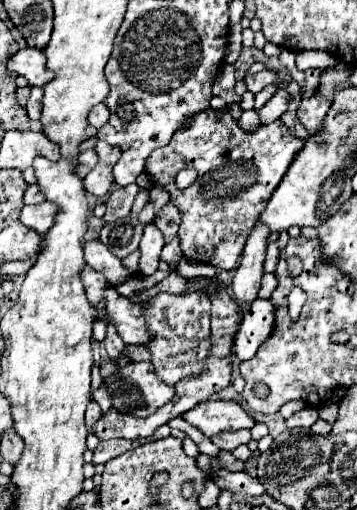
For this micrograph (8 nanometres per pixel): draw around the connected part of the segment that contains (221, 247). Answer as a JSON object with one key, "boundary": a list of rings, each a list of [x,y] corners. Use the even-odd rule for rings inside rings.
{"boundary":[[[208,108],[188,118],[188,122],[180,130],[176,130],[172,140],[164,148],[156,148],[148,156],[146,174],[150,174],[154,186],[164,186],[170,192],[172,196],[170,202],[180,210],[182,222],[180,222],[178,238],[180,238],[180,248],[184,258],[192,262],[212,264],[222,270],[232,270],[236,258],[244,250],[244,242],[252,232],[254,222],[258,220],[268,198],[272,196],[274,188],[280,184],[282,176],[290,168],[296,154],[304,148],[306,140],[296,138],[280,118],[274,120],[272,124],[260,124],[254,132],[246,132],[238,126],[238,120],[234,120],[228,110],[222,110],[220,118],[216,118],[216,114],[218,112],[214,108]],[[182,168],[194,168],[198,172],[198,180],[184,190],[176,188],[174,184],[174,178]]]}

